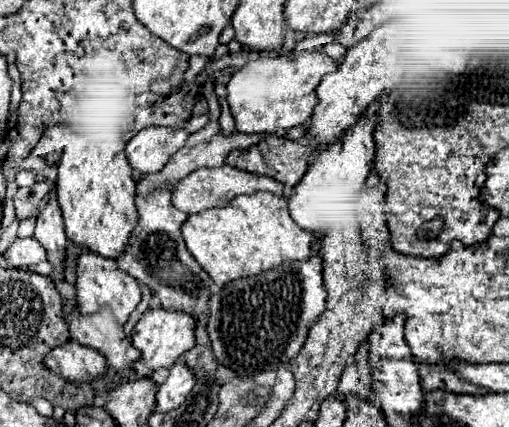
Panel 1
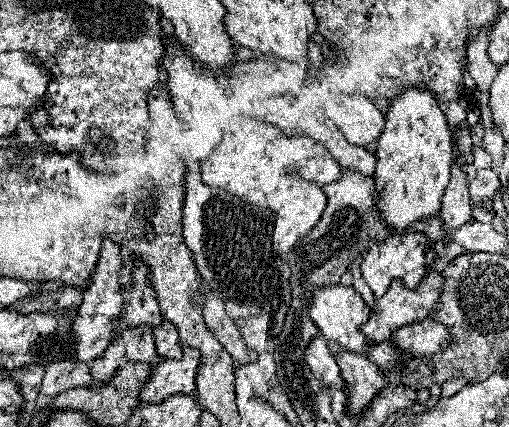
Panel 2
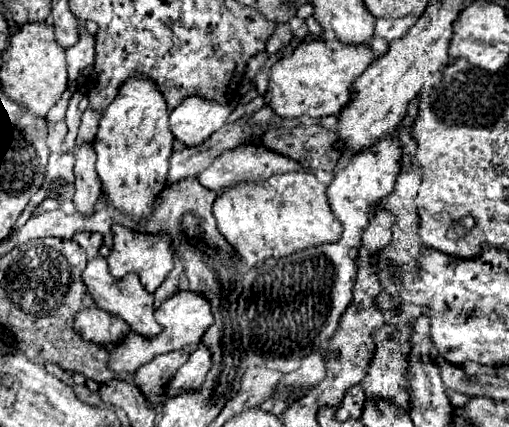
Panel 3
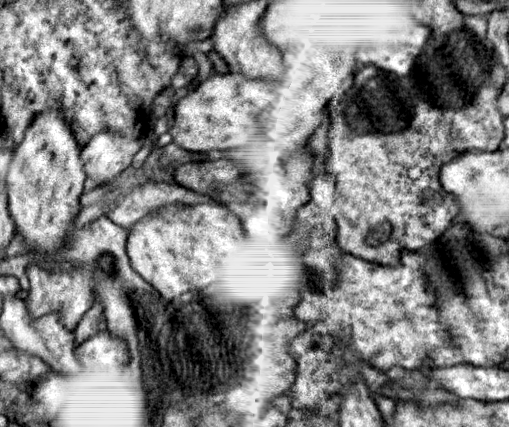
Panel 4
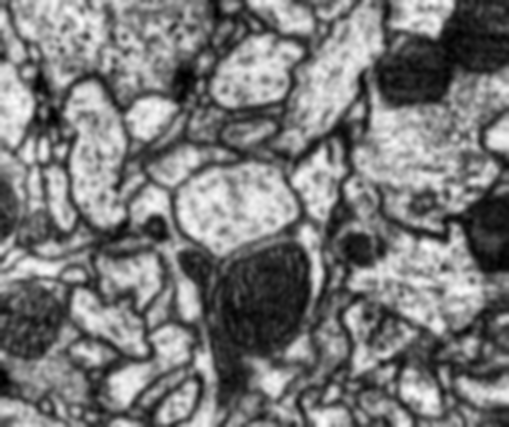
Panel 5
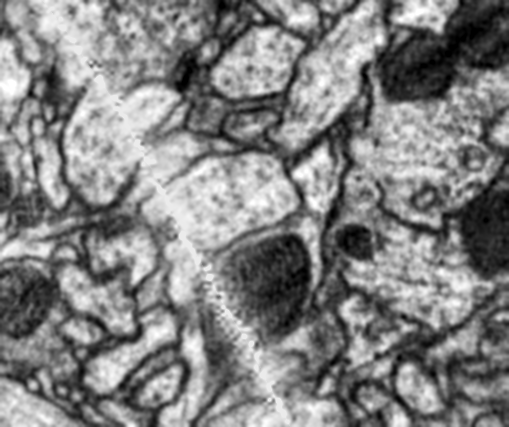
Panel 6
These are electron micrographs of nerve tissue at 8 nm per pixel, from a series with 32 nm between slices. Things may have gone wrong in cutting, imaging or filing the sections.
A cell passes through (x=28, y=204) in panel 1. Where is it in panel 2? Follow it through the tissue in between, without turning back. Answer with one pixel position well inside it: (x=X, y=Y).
(x=482, y=184)

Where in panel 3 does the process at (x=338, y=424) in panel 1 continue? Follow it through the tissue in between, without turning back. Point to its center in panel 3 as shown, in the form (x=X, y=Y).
(x=351, y=407)

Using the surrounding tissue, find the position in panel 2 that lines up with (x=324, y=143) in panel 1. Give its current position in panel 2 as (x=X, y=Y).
(x=211, y=60)

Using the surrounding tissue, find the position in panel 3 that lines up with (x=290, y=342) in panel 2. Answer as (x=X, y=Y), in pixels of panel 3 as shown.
(x=230, y=352)

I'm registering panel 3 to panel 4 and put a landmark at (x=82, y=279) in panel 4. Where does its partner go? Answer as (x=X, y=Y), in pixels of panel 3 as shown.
(x=166, y=239)

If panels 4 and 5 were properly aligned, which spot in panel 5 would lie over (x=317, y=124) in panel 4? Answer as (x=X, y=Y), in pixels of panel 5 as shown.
(x=354, y=95)

